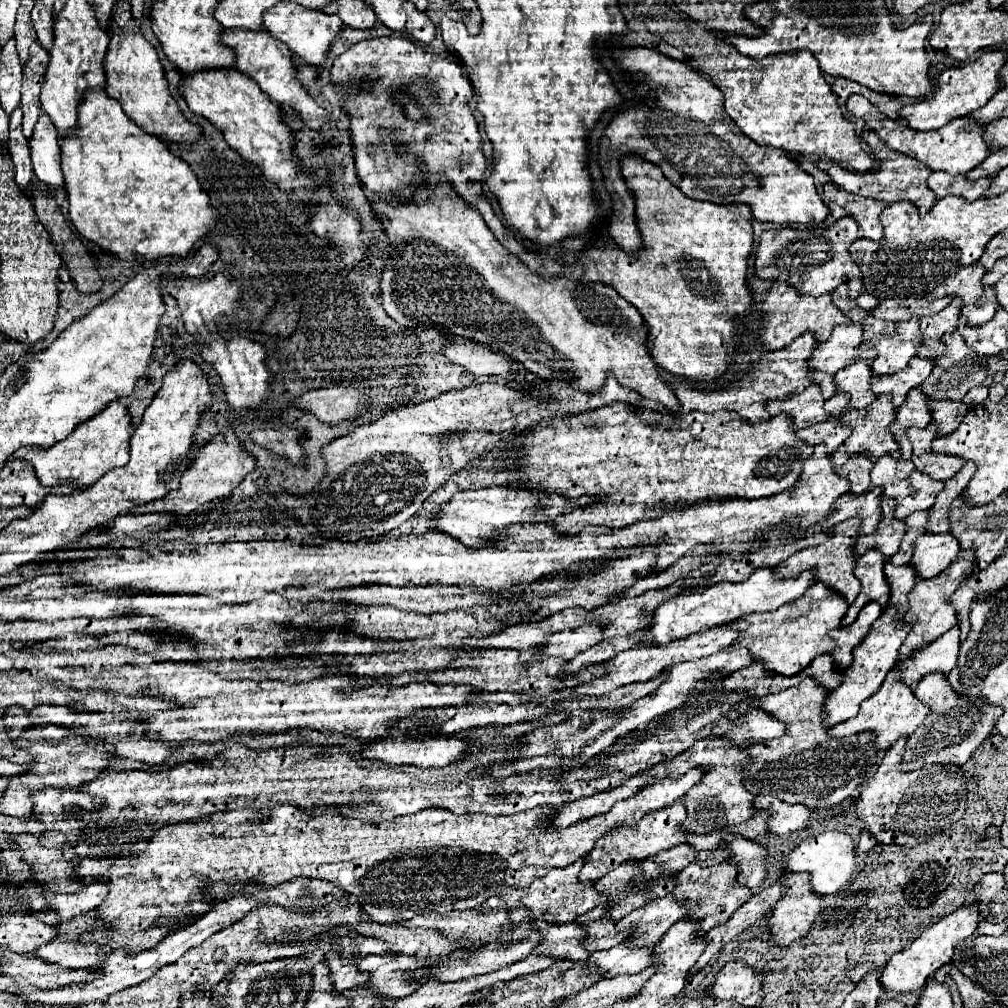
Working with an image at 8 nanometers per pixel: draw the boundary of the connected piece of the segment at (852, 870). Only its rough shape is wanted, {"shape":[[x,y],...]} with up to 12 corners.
{"shape":[[825,831],[783,865],[811,873],[813,891],[833,895],[857,873],[855,841]]}

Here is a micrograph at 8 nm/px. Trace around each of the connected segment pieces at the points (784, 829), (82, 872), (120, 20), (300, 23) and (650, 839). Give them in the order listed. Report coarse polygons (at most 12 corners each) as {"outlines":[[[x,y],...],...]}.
{"outlines":[[[783,803],[773,811],[767,829],[777,835],[803,829],[811,807]],[[89,857],[77,861],[77,877],[99,881],[99,859]],[[129,3],[111,13],[107,95],[165,143],[195,143]],[[281,1],[265,29],[309,65],[323,65],[341,33],[337,15]],[[683,799],[609,831],[579,871],[601,879],[619,863],[681,845]]]}

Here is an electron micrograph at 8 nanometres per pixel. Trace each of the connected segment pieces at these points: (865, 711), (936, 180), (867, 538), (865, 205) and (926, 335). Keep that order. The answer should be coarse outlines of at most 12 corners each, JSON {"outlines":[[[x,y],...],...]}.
{"outlines":[[[901,657],[831,737],[875,731],[877,749],[911,735],[929,715],[899,679]],[[933,171],[927,185],[937,199],[961,195],[975,201],[985,195],[993,177],[967,179]],[[883,499],[875,533],[861,535],[857,555],[877,547],[885,557],[899,551],[907,525],[895,519],[897,499]],[[853,197],[843,205],[859,223],[861,235],[883,237],[881,213],[887,203]],[[953,299],[933,317],[921,317],[919,357],[943,355],[943,335],[957,329],[961,311]]]}

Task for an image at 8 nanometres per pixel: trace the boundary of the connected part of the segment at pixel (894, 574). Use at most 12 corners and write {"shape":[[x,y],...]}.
{"shape":[[885,563],[889,603],[907,613],[907,595],[919,581],[909,565]]}

